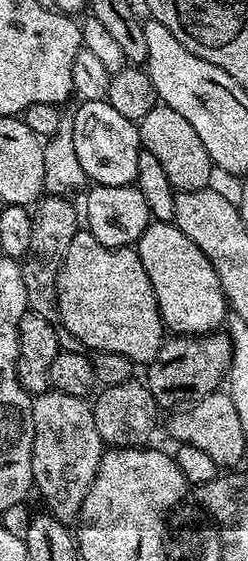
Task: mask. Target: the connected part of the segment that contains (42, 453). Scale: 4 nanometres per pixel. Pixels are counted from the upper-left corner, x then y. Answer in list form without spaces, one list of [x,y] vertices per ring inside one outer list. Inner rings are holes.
[[[57,391],[37,394],[31,400],[34,420],[32,475],[34,489],[42,492],[45,508],[65,525],[73,526],[82,512],[82,500],[102,462],[104,446],[96,431],[94,410],[89,400]]]

